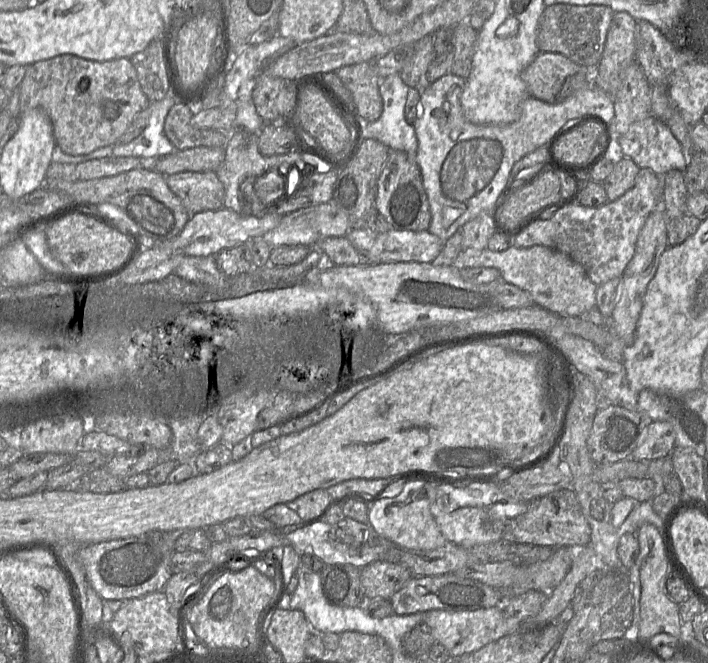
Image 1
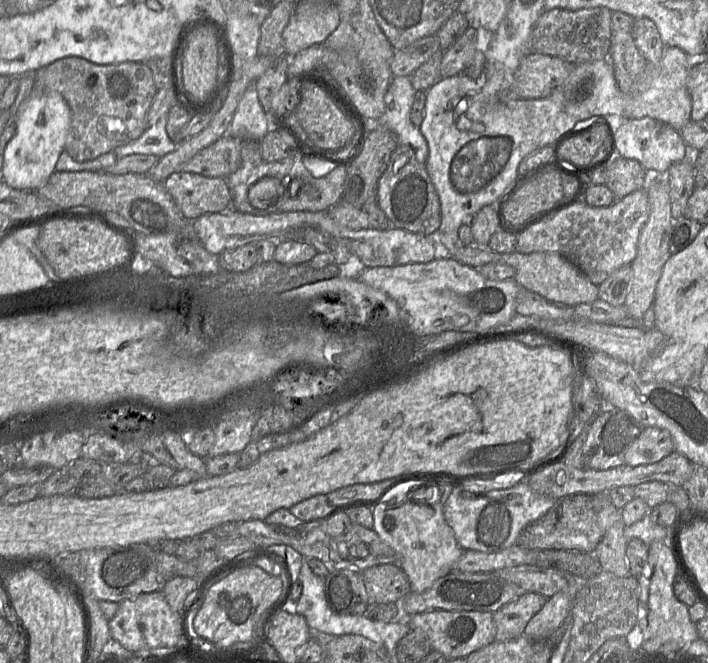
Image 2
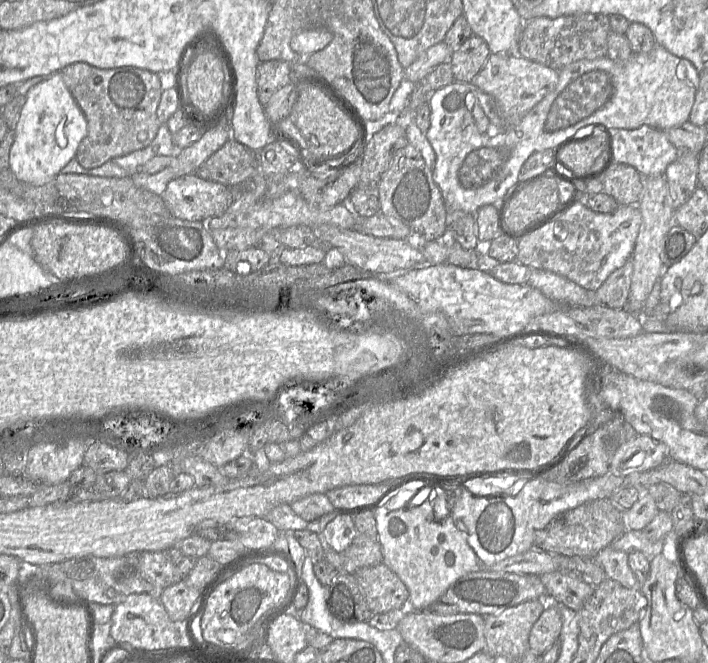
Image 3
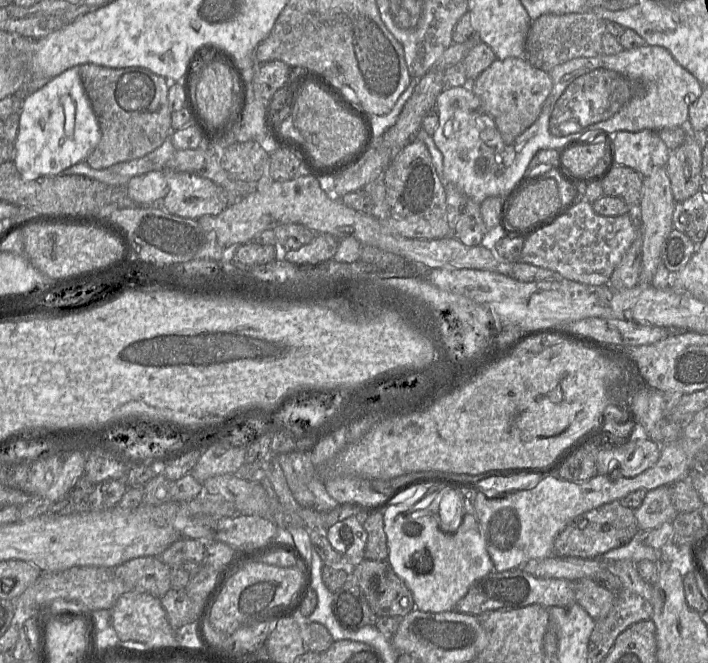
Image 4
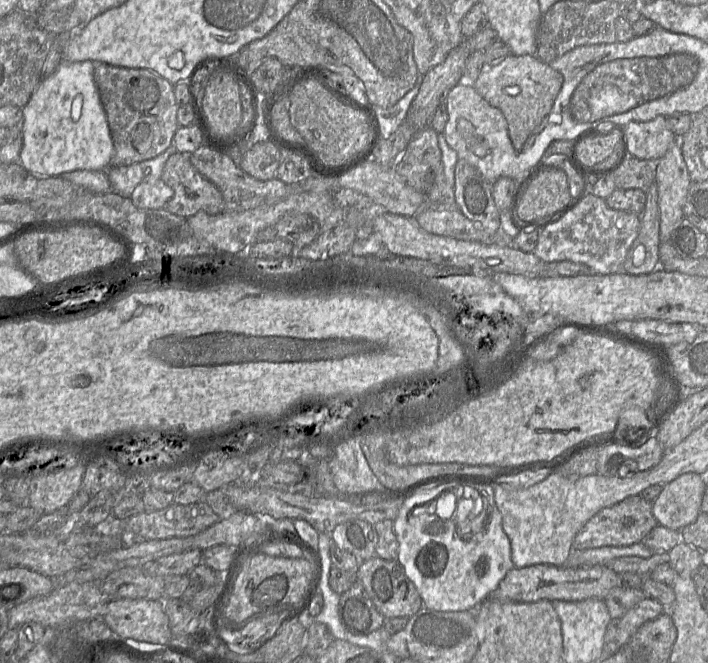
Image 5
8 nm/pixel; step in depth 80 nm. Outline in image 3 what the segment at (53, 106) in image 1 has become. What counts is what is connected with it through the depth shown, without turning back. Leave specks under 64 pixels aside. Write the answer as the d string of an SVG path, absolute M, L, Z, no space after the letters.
M76 62L64 67L60 73L87 121L87 135L80 142L75 159L84 168L96 168L104 163L137 150L141 150L155 139L161 123L157 118L157 108L162 87L157 74L146 69L125 66L102 69L84 62Z

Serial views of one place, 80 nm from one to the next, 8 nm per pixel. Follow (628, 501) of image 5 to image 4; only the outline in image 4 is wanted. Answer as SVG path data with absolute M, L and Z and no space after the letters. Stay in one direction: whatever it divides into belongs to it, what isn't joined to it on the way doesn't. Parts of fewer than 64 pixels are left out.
M615 500L594 508L569 523L555 538L553 555L580 558L601 558L609 550L628 543L640 529L635 518L635 509Z

